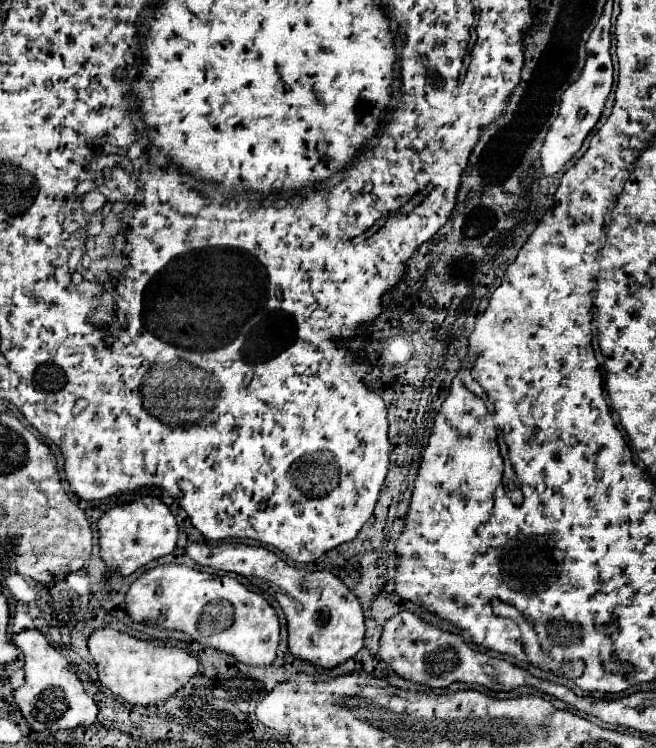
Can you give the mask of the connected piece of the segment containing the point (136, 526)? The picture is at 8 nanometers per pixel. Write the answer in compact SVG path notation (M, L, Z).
M143 496L129 504L107 510L99 518L97 526L99 526L99 534L101 534L99 536L101 558L109 570L119 572L121 576L129 576L137 568L143 568L145 564L165 556L165 554L171 554L175 550L175 544L179 538L175 516L155 496Z

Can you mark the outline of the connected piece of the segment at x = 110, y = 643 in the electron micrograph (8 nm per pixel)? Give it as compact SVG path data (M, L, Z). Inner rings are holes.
M97 628L89 636L89 650L97 664L99 682L115 696L135 706L157 706L197 674L197 660L177 646L139 640L115 628Z

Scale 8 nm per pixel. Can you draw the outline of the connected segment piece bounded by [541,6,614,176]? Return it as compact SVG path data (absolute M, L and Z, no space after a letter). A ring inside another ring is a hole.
M605 6L595 30L591 32L589 40L587 40L587 62L585 68L579 76L579 80L575 80L563 94L561 98L561 108L559 108L559 116L555 118L555 122L551 124L547 138L543 142L541 148L541 162L543 162L543 174L551 176L555 172L559 172L581 148L585 136L591 132L591 128L595 126L595 122L601 116L601 110L605 106L605 100L611 92L611 84L614 82L614 67L611 64L611 36L609 36L609 28L611 28L611 6Z

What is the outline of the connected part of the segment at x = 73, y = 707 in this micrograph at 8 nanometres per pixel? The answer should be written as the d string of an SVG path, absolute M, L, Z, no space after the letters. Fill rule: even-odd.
M23 630L11 638L11 642L23 652L25 656L25 684L19 686L13 696L35 732L41 730L61 730L61 728L77 728L77 726L91 726L97 718L97 704L87 696L81 680L69 668L69 662L57 648L53 648L45 634L39 630Z

